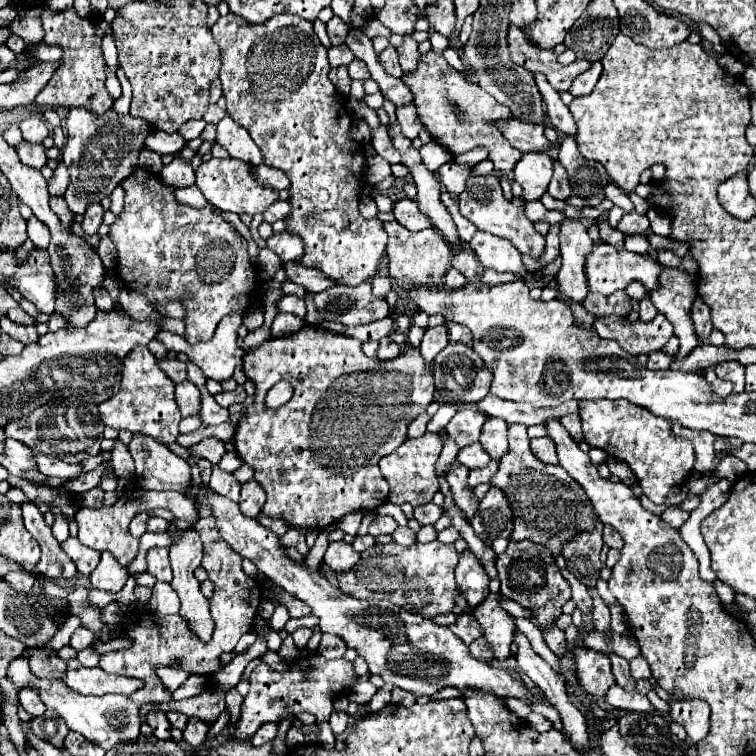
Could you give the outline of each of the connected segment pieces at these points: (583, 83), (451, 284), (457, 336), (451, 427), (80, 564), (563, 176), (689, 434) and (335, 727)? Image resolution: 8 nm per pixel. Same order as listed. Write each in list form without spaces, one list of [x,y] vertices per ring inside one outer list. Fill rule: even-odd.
[[[596,61],[596,63],[592,65],[592,69],[590,69],[590,71],[584,71],[582,75],[578,75],[578,77],[574,79],[574,83],[572,83],[572,87],[570,87],[572,97],[590,95],[590,91],[596,87],[596,83],[598,83],[598,79],[600,79],[600,75],[602,75],[602,63],[600,63],[600,61]]]
[[[450,269],[450,271],[446,273],[446,277],[444,277],[444,285],[446,285],[448,289],[460,289],[462,285],[466,285],[466,277],[464,277],[460,271]]]
[[[446,323],[448,325],[448,339],[450,343],[464,343],[468,347],[472,347],[472,335],[464,325],[456,325],[456,323]]]
[[[460,409],[446,425],[446,433],[458,443],[458,447],[466,447],[478,441],[484,421],[486,415],[478,409]]]
[[[70,537],[68,541],[64,541],[64,543],[62,543],[62,549],[70,555],[70,559],[76,563],[76,567],[78,567],[78,571],[80,571],[82,575],[90,575],[90,573],[96,569],[98,561],[100,561],[100,553],[98,553],[98,551],[88,549],[86,545],[82,545],[82,543],[80,543],[78,539],[74,539],[74,537]]]
[[[560,161],[554,163],[554,177],[552,177],[552,181],[550,181],[548,193],[550,193],[554,199],[558,199],[558,201],[566,201],[566,199],[572,195],[572,185],[570,185],[568,173],[566,173],[566,169],[560,165]]]
[[[670,423],[670,429],[674,435],[678,437],[684,437],[684,439],[690,439],[694,443],[694,449],[696,449],[696,471],[698,473],[708,473],[712,471],[712,465],[715,462],[715,449],[714,449],[714,435],[710,431],[704,431],[704,433],[694,433],[686,427],[682,427],[680,423]]]
[[[334,711],[334,715],[330,715],[330,727],[334,735],[340,735],[348,725],[348,713],[338,713]]]

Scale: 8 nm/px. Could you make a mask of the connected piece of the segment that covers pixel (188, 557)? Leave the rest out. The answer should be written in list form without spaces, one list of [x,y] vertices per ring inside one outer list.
[[[170,523],[168,529],[172,531],[176,543],[170,547],[170,563],[174,569],[174,579],[172,579],[172,587],[178,593],[182,607],[180,607],[180,615],[186,619],[190,631],[194,631],[194,635],[198,635],[202,641],[210,641],[210,635],[214,633],[214,621],[210,617],[210,605],[208,599],[202,595],[200,591],[200,583],[194,577],[194,569],[200,565],[202,561],[202,543],[196,531],[184,531],[182,535],[178,535],[178,529]]]

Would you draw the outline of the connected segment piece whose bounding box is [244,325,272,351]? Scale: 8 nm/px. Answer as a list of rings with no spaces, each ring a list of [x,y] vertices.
[[[262,325],[262,327],[254,329],[254,331],[250,331],[250,333],[244,337],[244,351],[250,351],[252,347],[256,347],[256,345],[268,341],[270,337],[272,337],[272,335],[270,335],[270,327],[266,327],[266,325]]]

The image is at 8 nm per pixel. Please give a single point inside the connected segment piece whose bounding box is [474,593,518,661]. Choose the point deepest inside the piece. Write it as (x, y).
(498, 625)

